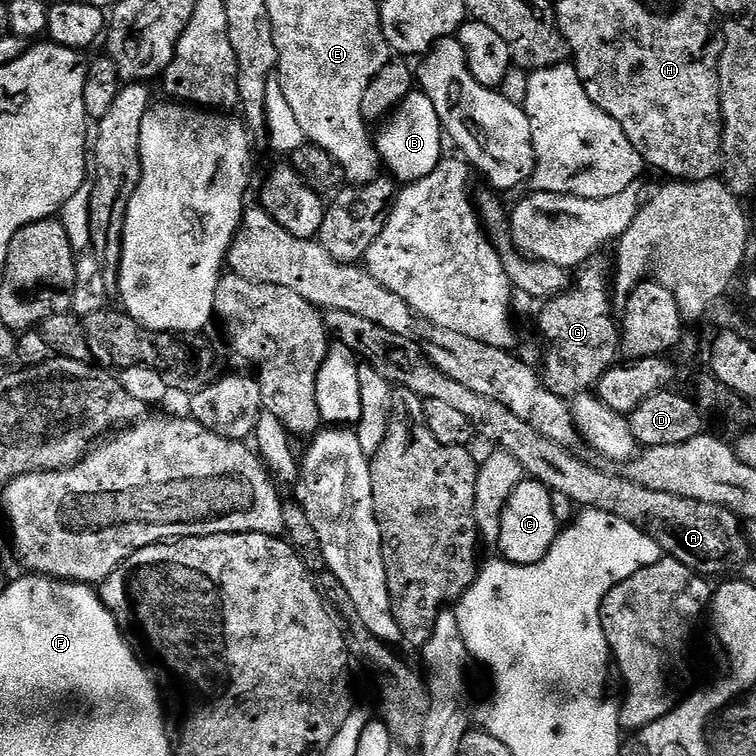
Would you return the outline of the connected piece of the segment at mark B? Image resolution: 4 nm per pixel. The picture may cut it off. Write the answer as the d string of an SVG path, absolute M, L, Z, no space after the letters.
M413 90L400 103L399 108L379 125L379 128L380 133L377 131L374 136L376 152L380 156L381 165L391 179L397 182L421 180L426 178L426 174L430 174L430 170L440 165L445 155L446 140L442 135L440 119L434 108L434 102L427 97L424 91Z

